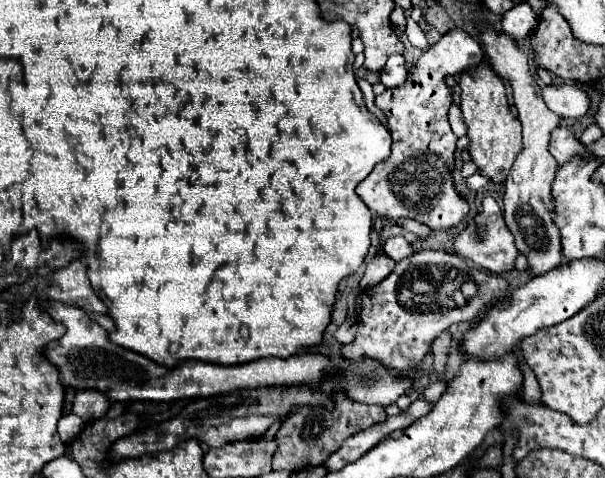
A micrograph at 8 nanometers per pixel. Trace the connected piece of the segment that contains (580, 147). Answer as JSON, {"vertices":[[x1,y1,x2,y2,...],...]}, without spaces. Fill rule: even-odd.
{"vertices":[[557,127,553,133,551,133,551,145,549,145,549,151,551,155,555,157,557,165,563,167,567,165,569,161,573,161,575,155,585,155,587,149,583,143,579,143,571,131,563,129,563,127]]}

